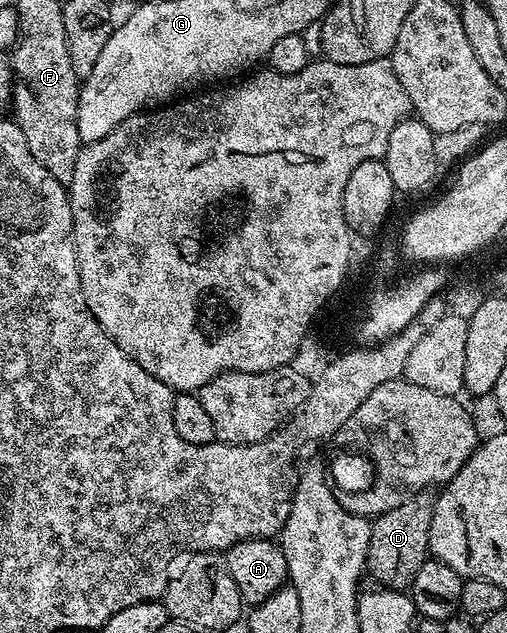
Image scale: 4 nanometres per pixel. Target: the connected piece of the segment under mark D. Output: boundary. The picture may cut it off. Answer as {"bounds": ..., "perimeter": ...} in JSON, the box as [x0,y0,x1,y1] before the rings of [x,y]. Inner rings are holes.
{"bounds":[366,490,435,589],"perimeter":[[[424,490],[401,502],[401,506],[389,510],[384,516],[374,517],[366,567],[369,576],[375,579],[372,581],[378,582],[384,588],[410,589],[413,578],[417,578],[417,570],[421,570],[421,566],[429,558],[429,522],[433,522],[434,509],[435,496],[430,491]]]}

